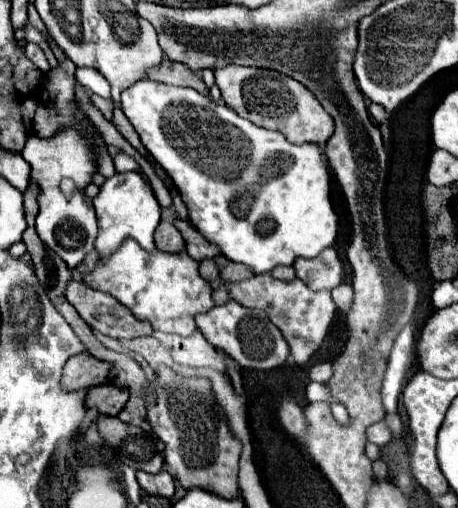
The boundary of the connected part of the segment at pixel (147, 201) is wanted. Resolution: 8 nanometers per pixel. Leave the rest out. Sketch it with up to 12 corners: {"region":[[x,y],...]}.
{"region":[[114,174],[92,200],[102,260],[126,238],[156,252],[160,206],[142,174]]}

